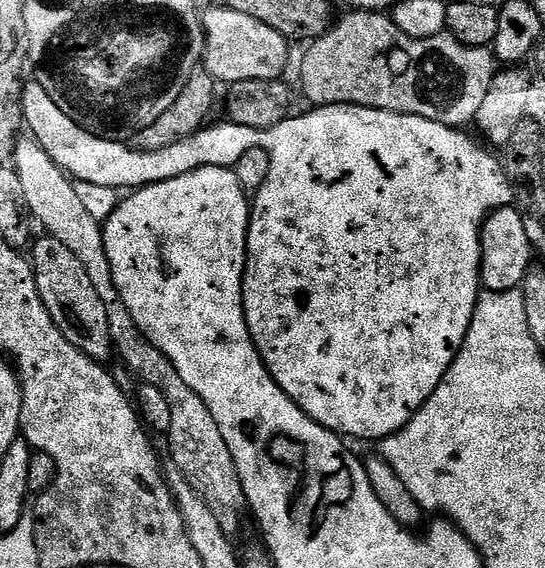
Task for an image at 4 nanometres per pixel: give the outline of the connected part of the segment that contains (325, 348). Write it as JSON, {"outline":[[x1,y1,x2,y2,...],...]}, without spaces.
{"outline":[[37,80,24,87,22,106,24,123,32,137,45,148,45,152,49,153,49,158,55,164,84,187,100,186,103,190,134,192,141,186,173,180,177,176,185,176,206,166,233,168,237,160,241,160,241,156,249,152,249,148,257,145,269,152,269,176,265,179,265,184,261,184,259,191,253,195,251,223,247,233,247,267,243,273,245,320,255,347,263,357,263,363,275,383,312,420,324,426,326,430,333,430,348,439,364,438,367,442,373,441,372,443,396,434,398,430,403,430,410,424,416,412,427,403,429,396,433,396,445,372,449,372,449,368,455,363,455,357,463,347,463,341,469,332,469,324,473,320,473,312,477,308,481,293,479,270,482,264,483,222,491,211,515,202,515,189,507,178,504,163,500,159,498,162,490,154,492,151,478,137,470,138,466,129,446,126,421,116,398,114,368,106,317,106,308,109,308,114,296,113,289,116,281,120,281,124,263,133,253,128,245,128,245,124,228,121,227,130,223,126,207,124,193,136,189,136,186,142,178,142,164,150,137,150,127,142,114,142,90,134,86,125,61,111,60,106,54,103,52,95,42,88]]}

